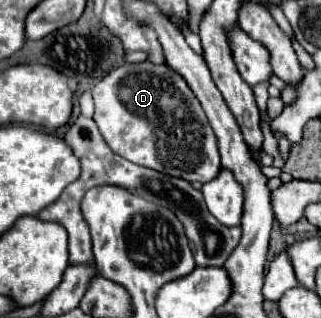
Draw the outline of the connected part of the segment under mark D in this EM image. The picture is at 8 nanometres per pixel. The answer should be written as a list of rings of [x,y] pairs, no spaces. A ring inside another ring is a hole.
[[[125,63],[93,87],[95,123],[105,143],[131,163],[175,175],[185,181],[211,181],[219,169],[215,133],[187,83],[169,67]]]

